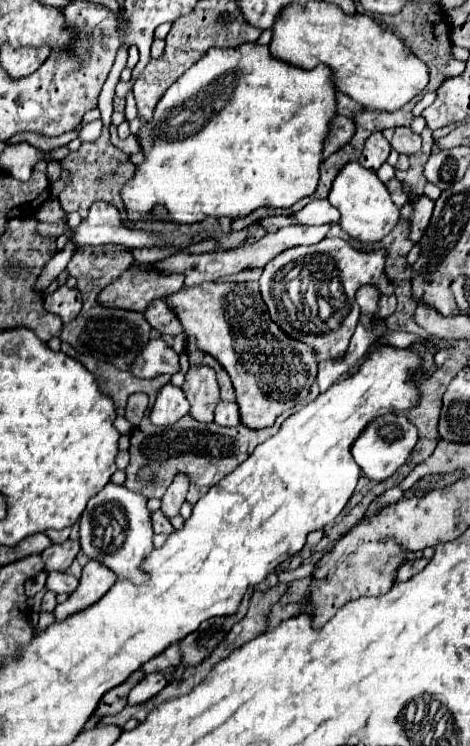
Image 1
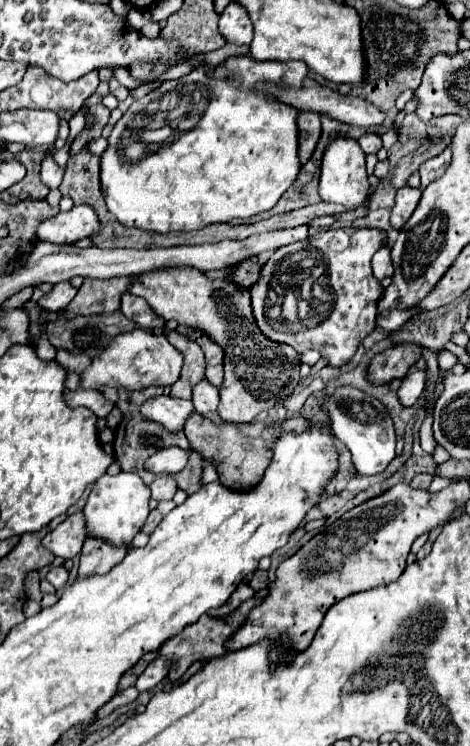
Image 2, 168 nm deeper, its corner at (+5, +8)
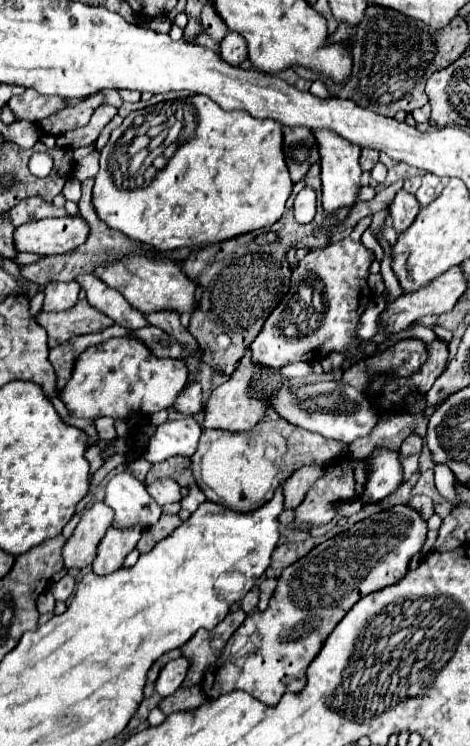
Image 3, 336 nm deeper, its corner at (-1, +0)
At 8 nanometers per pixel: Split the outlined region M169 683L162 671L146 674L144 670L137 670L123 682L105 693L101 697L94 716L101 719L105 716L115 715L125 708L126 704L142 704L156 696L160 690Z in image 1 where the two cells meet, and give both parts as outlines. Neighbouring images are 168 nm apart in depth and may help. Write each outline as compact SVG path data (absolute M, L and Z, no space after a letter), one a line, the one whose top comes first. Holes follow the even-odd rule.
M139 669L133 672L123 684L105 693L104 697L101 697L101 701L98 704L98 708L95 710L94 716L99 716L102 719L105 716L115 715L121 712L126 704L128 704L129 693L131 693L133 687L135 687L145 675L144 670Z
M162 671L146 674L145 677L136 684L131 690L128 697L128 704L137 705L145 703L150 700L151 697L156 696L160 690L165 688L165 685L169 683Z

